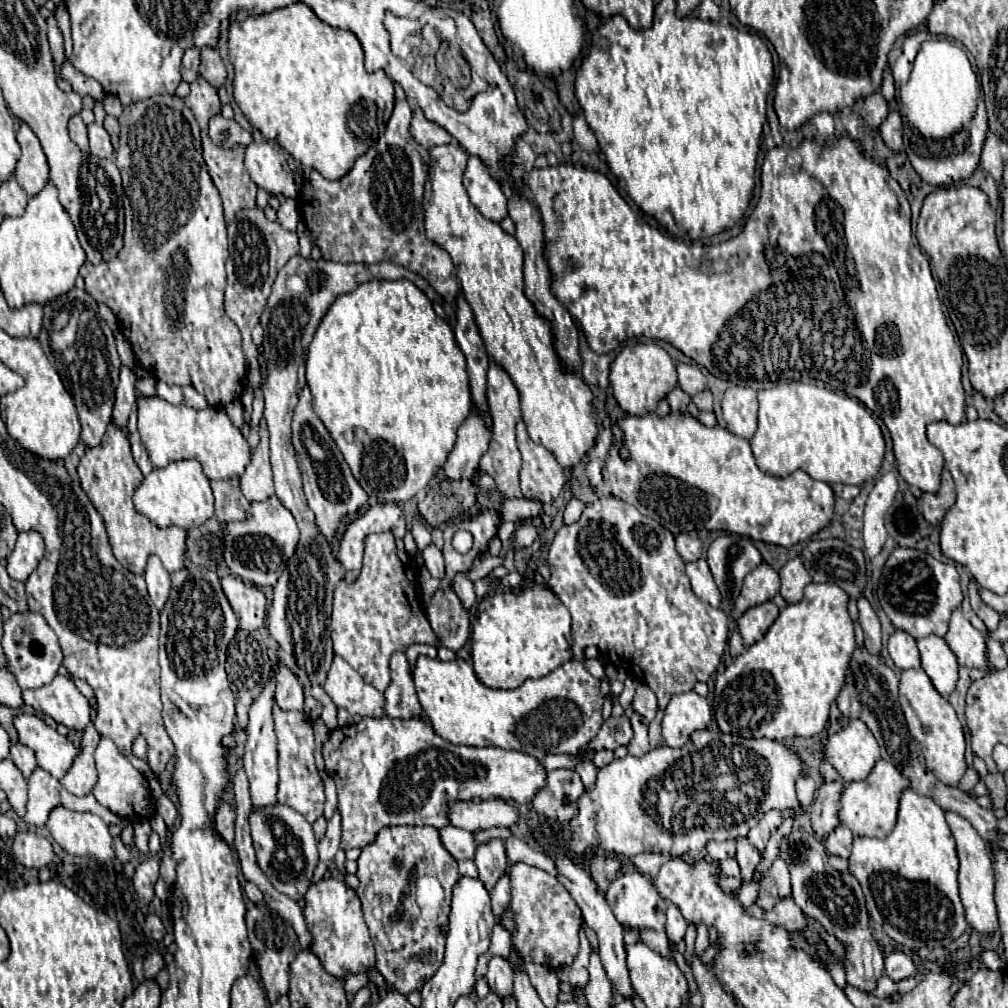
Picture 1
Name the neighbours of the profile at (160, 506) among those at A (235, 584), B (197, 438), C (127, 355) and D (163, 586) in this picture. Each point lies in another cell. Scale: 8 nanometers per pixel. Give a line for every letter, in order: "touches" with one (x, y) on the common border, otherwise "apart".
A: apart
B: touches (186, 459)
C: apart
D: apart

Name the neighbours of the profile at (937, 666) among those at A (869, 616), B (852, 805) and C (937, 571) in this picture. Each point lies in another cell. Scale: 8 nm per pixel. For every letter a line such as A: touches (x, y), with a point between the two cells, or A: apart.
A: apart
B: apart
C: touches (929, 634)

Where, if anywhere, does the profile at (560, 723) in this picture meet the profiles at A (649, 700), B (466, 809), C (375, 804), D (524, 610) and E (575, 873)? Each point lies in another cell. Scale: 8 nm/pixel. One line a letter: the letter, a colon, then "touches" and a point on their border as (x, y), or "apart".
A: apart
B: apart
C: touches (483, 746)
D: touches (517, 686)
E: apart

